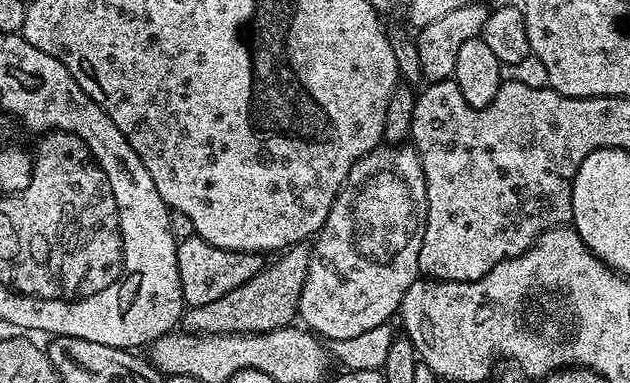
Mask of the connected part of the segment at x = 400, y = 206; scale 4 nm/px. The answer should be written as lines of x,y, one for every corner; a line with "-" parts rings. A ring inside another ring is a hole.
382,145
367,153
351,169
347,181
327,213
327,221
315,236
307,281
299,297
299,319
318,336
334,339
356,337
367,329
389,323
400,312
401,302
411,289
421,266
419,249
427,229
427,185
421,158
409,145

